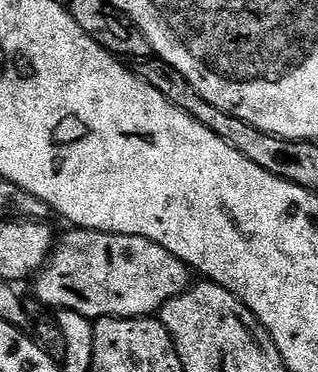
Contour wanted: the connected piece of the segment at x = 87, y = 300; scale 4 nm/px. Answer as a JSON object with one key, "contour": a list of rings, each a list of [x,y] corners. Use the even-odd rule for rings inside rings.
{"contour":[[[73,228],[70,234],[60,235],[45,267],[36,275],[37,298],[54,311],[70,310],[79,316],[99,318],[148,318],[156,315],[175,296],[185,293],[191,285],[191,271],[183,260],[179,260],[167,248],[159,248],[143,236],[104,234],[98,230]]]}

